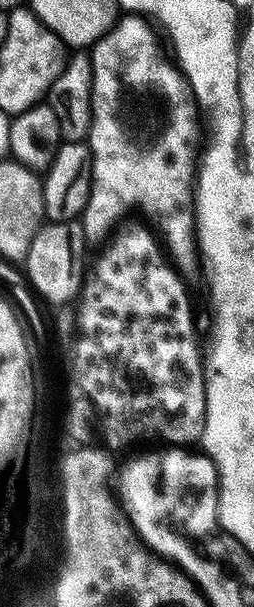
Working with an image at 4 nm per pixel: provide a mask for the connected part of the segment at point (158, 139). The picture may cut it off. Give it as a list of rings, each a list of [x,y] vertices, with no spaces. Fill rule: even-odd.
[[[123,16],[104,38],[100,38],[94,46],[90,47],[89,53],[93,64],[89,135],[91,195],[86,208],[83,209],[81,221],[83,235],[87,237],[88,243],[103,244],[108,241],[112,231],[124,221],[122,218],[130,210],[140,210],[148,218],[146,219],[148,223],[159,222],[158,233],[161,235],[162,245],[170,261],[184,275],[187,275],[193,273],[195,265],[198,267],[201,262],[195,237],[193,209],[193,183],[197,178],[197,150],[195,154],[195,146],[191,143],[191,138],[197,137],[199,130],[191,126],[191,106],[193,110],[191,87],[188,86],[183,71],[169,57],[168,51],[167,54],[163,51],[163,46],[159,43],[154,29],[156,30],[156,27],[146,17]]]

